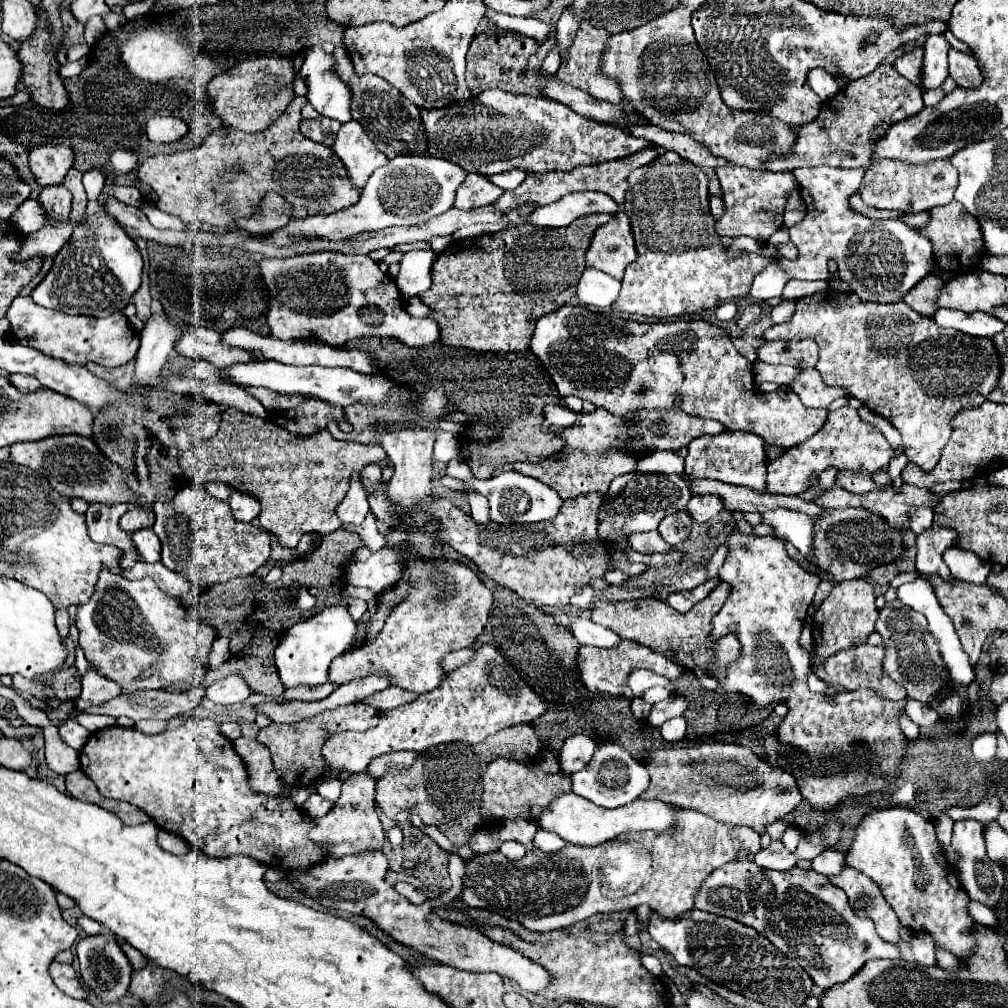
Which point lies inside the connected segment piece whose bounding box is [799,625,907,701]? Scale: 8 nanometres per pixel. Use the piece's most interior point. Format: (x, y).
(861, 666)

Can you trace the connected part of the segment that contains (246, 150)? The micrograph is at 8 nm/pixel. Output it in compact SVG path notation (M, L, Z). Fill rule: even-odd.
M295 97L291 101L291 105L287 107L287 111L269 129L265 129L261 133L245 133L241 129L221 127L221 129L215 129L213 133L209 133L191 151L175 151L171 155L157 153L153 157L147 157L137 165L137 179L147 183L159 195L157 207L161 211L181 217L191 227L195 227L197 223L207 223L213 227L227 227L235 217L245 217L245 215L253 213L255 207L259 205L261 197L267 191L275 191L275 193L283 195L293 205L293 217L307 217L307 215L317 215L317 213L335 213L335 211L341 211L345 207L351 207L353 203L359 201L361 191L357 191L349 183L349 177L347 177L343 163L337 159L337 155L333 153L331 147L309 141L299 133L301 107L305 103L307 103L307 97ZM237 163L245 167L241 177L237 177L233 183L213 191L213 187L211 187L213 177L219 171L227 169L229 165L237 165Z

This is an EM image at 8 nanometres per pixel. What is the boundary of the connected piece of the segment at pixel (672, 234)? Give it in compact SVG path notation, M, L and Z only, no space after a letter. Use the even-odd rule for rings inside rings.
M663 151L655 161L629 175L625 201L629 201L637 261L625 269L621 293L611 305L613 311L657 319L697 317L721 303L747 297L753 277L771 263L757 253L729 257L709 211L707 177L691 173L689 161L673 151Z

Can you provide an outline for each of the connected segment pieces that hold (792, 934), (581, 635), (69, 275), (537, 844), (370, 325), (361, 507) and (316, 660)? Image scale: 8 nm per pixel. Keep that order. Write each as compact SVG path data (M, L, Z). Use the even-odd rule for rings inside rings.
M733 861L715 869L697 891L693 909L723 915L753 927L767 937L779 951L793 957L825 991L835 983L847 981L867 959L899 959L897 945L877 937L873 921L853 913L841 889L833 887L827 877L793 867L789 871L761 869L753 861Z
M573 615L569 631L573 631L573 637L577 637L577 641L581 645L613 647L613 645L617 645L621 641L621 637L615 635L611 629L593 623L589 615L587 617L585 615Z
M103 213L87 215L85 223L75 229L71 243L57 253L51 271L33 289L31 297L43 307L67 315L109 317L129 305L133 293L141 285L141 269L143 259L125 231Z
M539 829L533 837L533 849L539 849L543 853L557 853L557 849L563 849L563 847L565 847L565 841L555 833Z
M307 253L289 259L263 259L263 279L269 287L269 315L267 325L271 335L283 341L315 337L331 347L343 347L353 337L393 337L409 347L423 347L439 339L439 325L433 319L413 319L403 309L403 297L395 281L381 273L377 263L365 255L343 255L343 253Z
M355 471L351 473L349 481L349 491L345 499L337 505L337 517L343 523L363 523L365 515L369 513L369 501L367 501L367 491L361 483L361 473Z
M347 585L341 591L341 601L337 607L329 607L323 613L319 613L307 621L301 621L285 633L279 647L275 649L275 665L277 665L277 673L279 673L285 689L293 689L299 685L317 687L317 685L323 685L329 681L331 661L349 649L353 633L355 633L355 621L351 619L349 611L347 611L347 601L351 597L355 597L357 593L359 593L357 587Z

